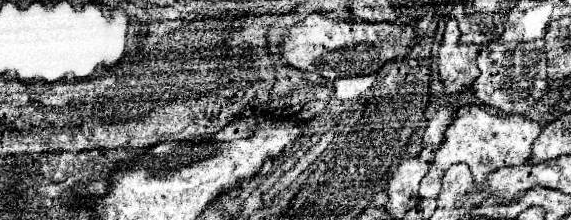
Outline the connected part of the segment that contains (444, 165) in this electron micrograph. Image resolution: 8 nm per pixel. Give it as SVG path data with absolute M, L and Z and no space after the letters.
M469 106L463 112L459 112L451 124L445 130L445 140L441 142L439 150L435 150L435 158L431 162L429 172L421 180L419 196L421 198L437 198L441 190L443 174L449 166L457 162L467 162L467 166L473 172L473 178L477 184L485 182L485 176L501 166L513 166L513 164L525 164L531 156L531 144L541 134L541 126L529 118L523 116L493 116L487 110L479 106Z

